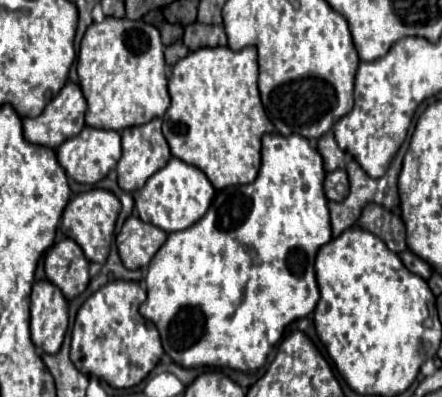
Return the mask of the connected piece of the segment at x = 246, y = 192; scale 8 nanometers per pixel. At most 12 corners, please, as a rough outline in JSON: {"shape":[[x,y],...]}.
{"shape":[[262,137],[256,181],[150,261],[182,367],[254,373],[314,311],[324,159]]}

